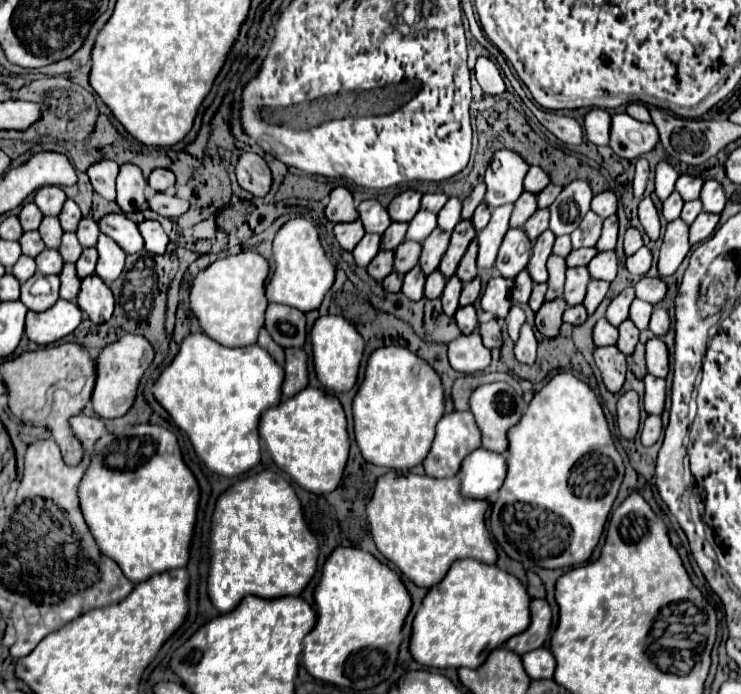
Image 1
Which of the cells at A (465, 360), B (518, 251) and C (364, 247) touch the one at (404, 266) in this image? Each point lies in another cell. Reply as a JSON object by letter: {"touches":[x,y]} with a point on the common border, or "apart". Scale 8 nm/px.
{"A":"apart","B":"apart","C":"apart"}

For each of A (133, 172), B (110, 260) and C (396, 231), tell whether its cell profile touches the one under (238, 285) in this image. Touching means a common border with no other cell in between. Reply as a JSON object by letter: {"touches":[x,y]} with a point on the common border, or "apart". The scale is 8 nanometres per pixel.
{"A":"apart","B":"apart","C":"apart"}

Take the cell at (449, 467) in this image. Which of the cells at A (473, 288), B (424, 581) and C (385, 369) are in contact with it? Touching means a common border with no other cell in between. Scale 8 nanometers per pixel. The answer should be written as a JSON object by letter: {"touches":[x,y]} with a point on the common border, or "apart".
{"A":"apart","B":{"touches":[439,477]},"C":{"touches":[433,438]}}

